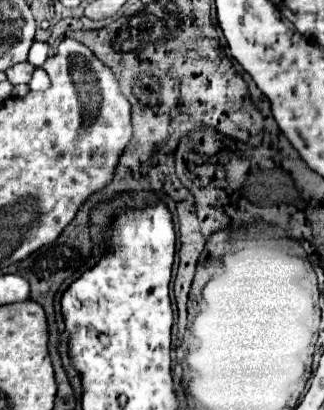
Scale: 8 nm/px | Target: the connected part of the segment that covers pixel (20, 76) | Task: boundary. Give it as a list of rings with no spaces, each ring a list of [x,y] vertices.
[[[24,61],[24,63],[18,63],[18,65],[10,67],[10,69],[6,69],[6,77],[8,77],[8,81],[12,85],[20,85],[20,83],[28,83],[30,81],[32,71],[34,71],[34,67],[28,61]]]

